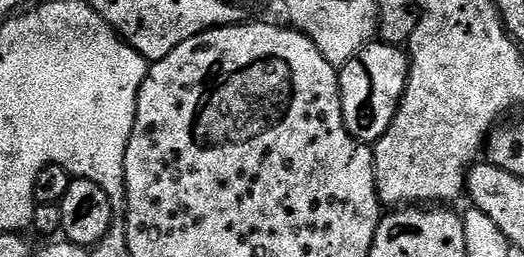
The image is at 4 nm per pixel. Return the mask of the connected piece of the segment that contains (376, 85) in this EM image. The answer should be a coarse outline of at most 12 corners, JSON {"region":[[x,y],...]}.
{"region":[[371,42],[341,65],[342,121],[373,145],[392,126],[410,57]]}

